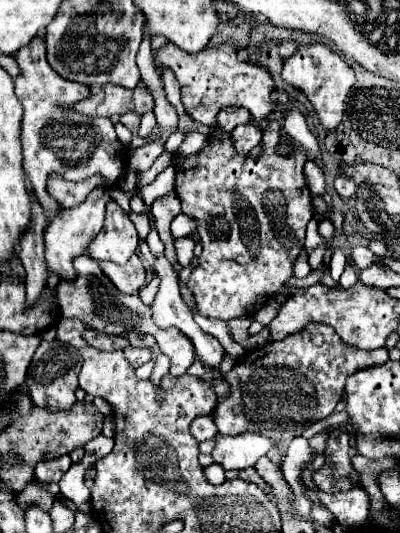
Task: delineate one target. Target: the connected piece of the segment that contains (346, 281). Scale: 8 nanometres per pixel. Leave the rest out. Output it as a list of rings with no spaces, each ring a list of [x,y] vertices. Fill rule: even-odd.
[[[347,263],[347,265],[345,265],[345,271],[343,271],[341,279],[339,279],[339,285],[341,285],[343,289],[349,289],[351,285],[355,285],[355,283],[357,283],[357,279],[359,279],[357,269],[355,269],[351,263]]]

